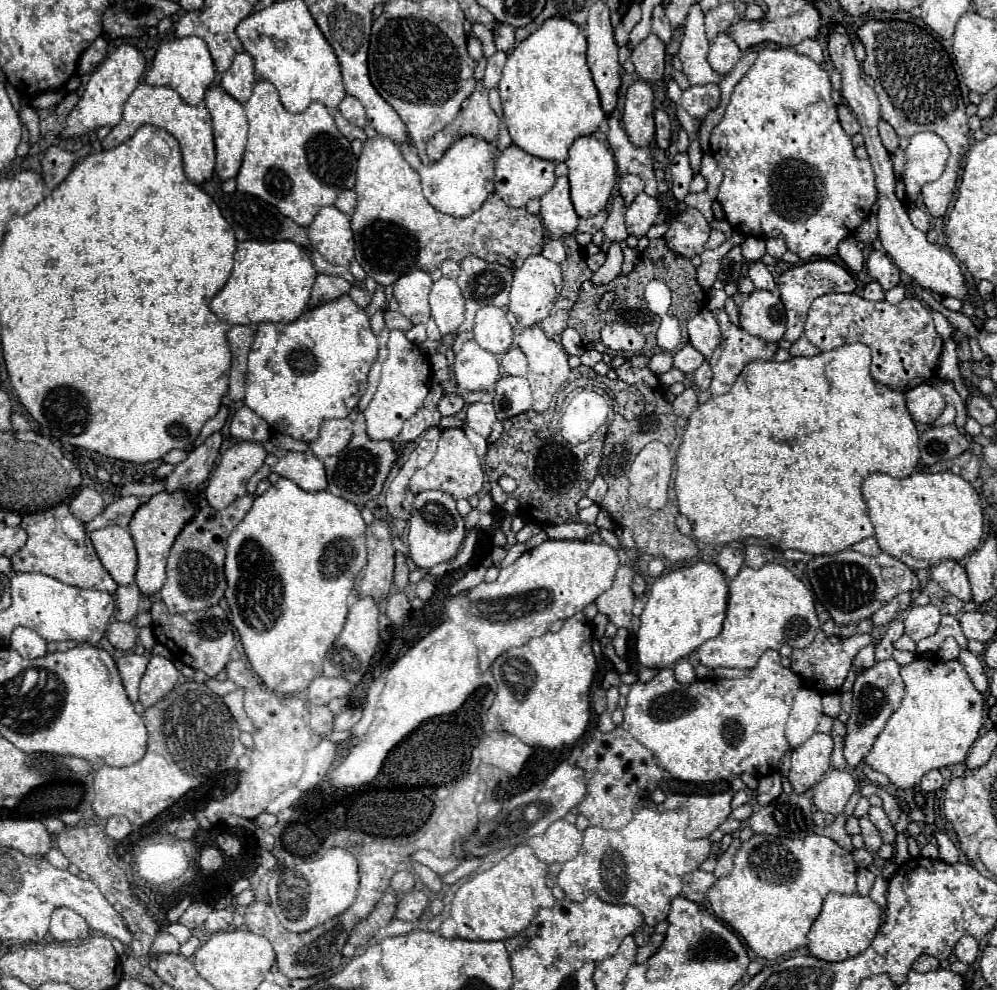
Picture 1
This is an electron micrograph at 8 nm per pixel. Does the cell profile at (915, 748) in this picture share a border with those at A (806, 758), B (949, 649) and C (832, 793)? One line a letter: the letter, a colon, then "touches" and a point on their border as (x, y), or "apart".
A: apart
B: touches (946, 660)
C: apart

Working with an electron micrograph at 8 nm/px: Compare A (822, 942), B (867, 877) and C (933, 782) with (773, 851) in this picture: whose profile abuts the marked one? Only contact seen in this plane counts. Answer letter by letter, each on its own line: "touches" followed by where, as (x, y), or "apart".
A: touches (821, 910)
B: touches (856, 880)
C: apart

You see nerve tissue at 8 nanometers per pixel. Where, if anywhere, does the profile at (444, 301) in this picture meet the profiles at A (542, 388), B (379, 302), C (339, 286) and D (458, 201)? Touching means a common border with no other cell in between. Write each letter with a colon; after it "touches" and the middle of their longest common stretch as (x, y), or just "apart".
A: apart
B: apart
C: apart
D: apart

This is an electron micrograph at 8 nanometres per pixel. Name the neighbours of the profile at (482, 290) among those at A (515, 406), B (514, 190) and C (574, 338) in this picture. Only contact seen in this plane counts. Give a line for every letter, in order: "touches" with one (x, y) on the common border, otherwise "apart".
A: apart
B: apart
C: apart

